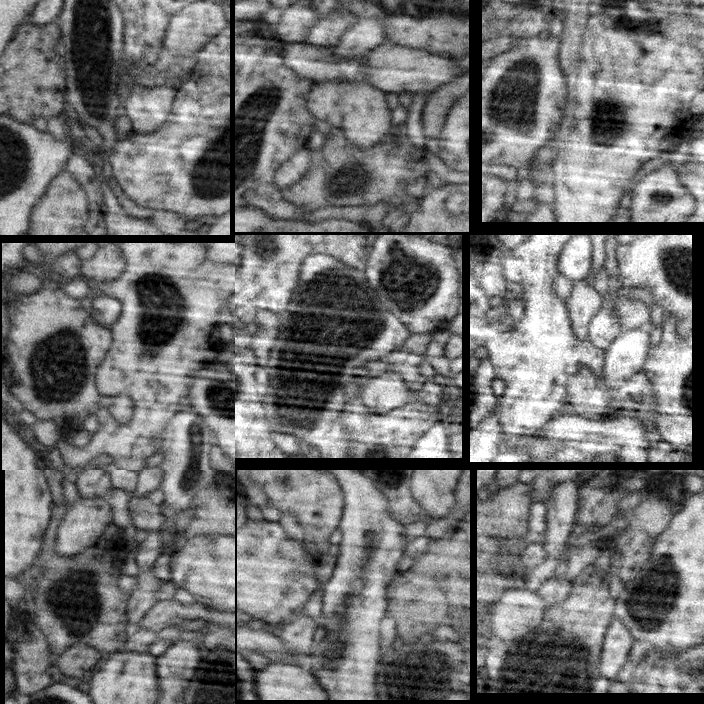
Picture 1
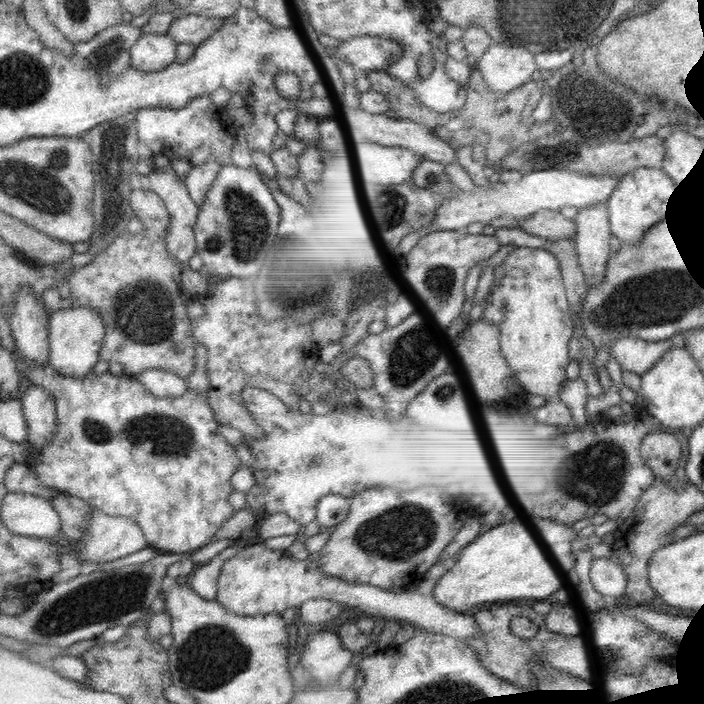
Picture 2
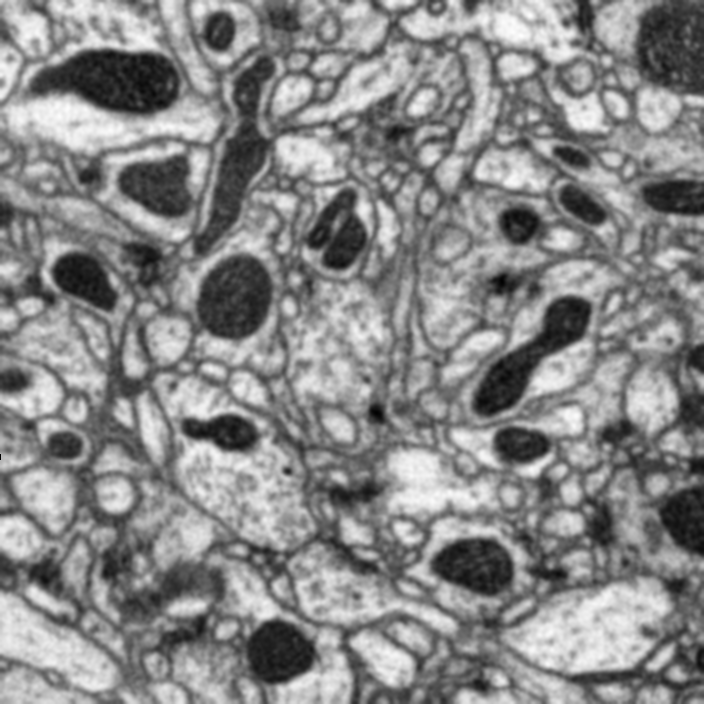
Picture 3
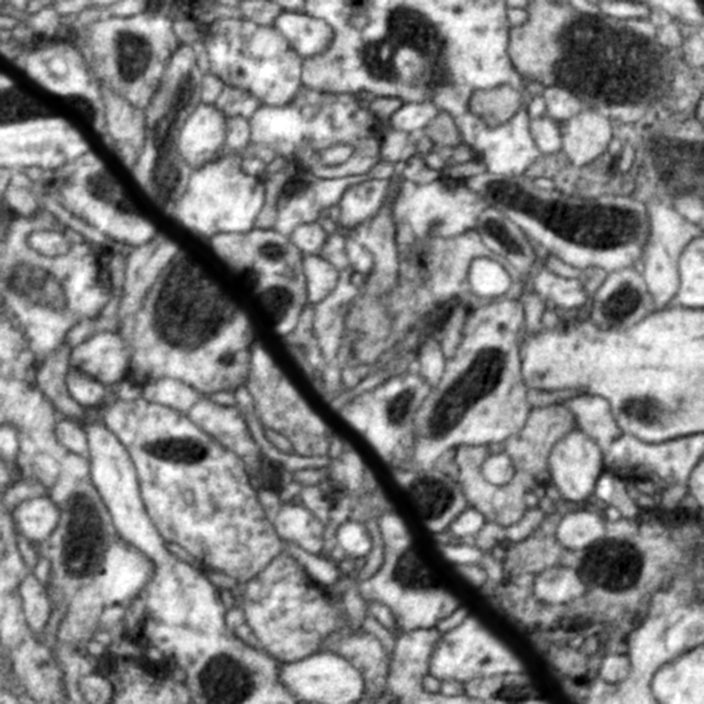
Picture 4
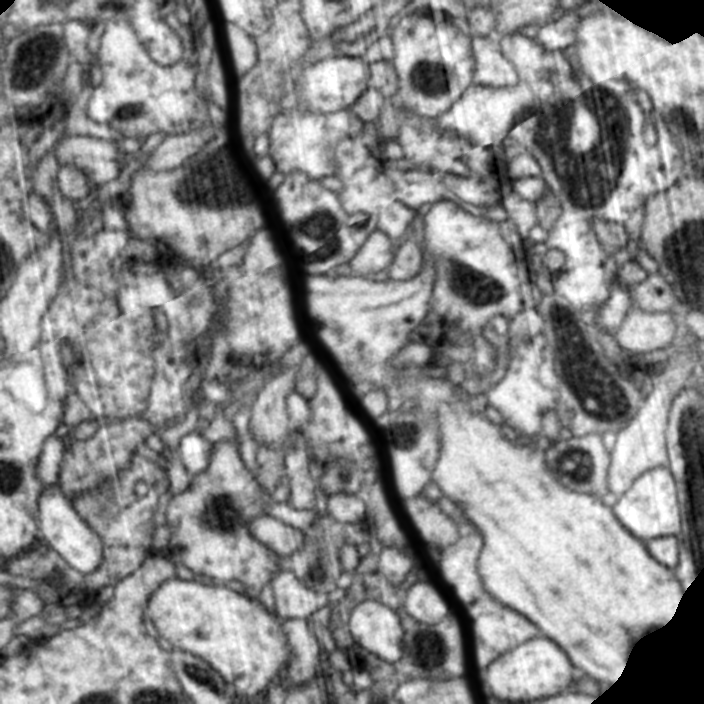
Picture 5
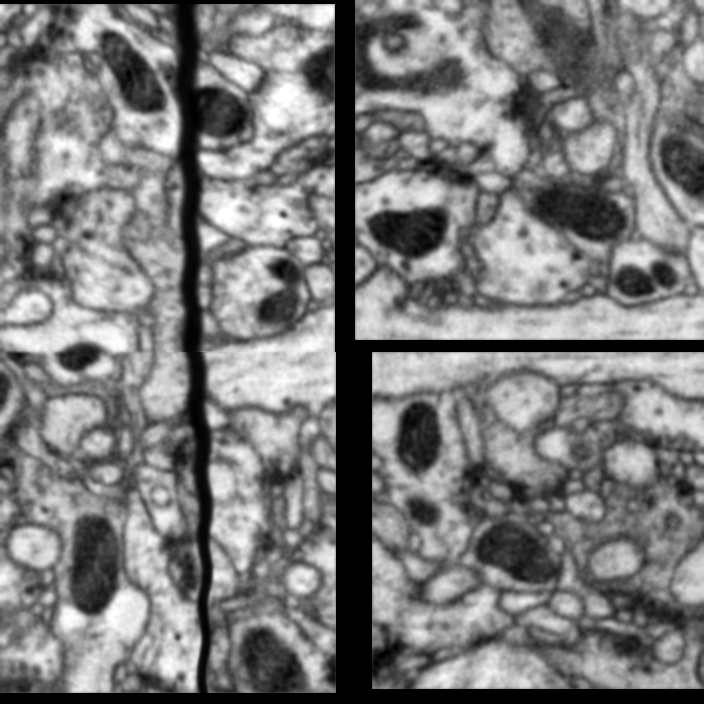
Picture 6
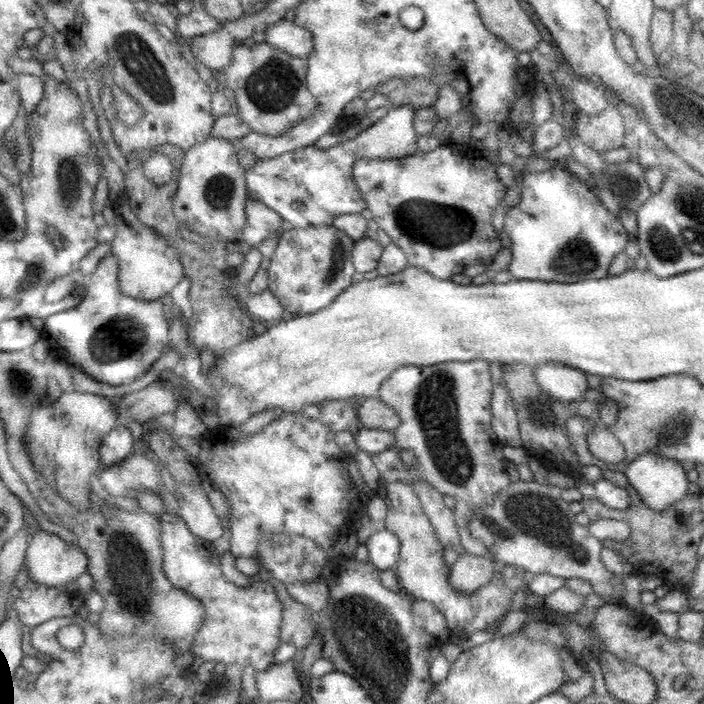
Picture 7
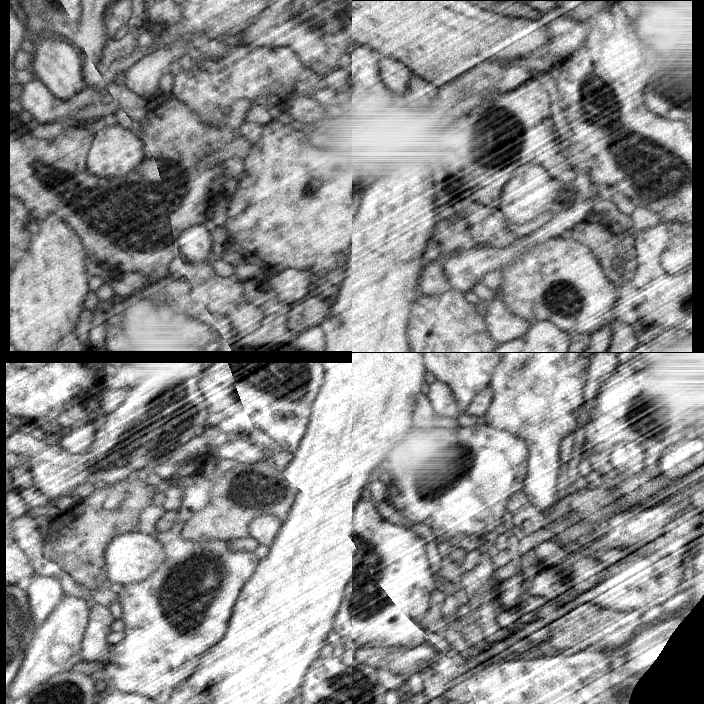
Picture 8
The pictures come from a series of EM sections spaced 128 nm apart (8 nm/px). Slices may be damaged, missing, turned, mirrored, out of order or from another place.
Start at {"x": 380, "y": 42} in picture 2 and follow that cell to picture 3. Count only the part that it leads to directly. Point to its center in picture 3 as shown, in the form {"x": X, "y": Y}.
{"x": 510, "y": 67}

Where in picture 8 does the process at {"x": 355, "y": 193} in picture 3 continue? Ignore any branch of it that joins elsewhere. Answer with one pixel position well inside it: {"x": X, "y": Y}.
{"x": 448, "y": 346}

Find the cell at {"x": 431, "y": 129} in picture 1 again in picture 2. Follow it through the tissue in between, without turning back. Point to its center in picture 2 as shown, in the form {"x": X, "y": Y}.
{"x": 37, "y": 247}

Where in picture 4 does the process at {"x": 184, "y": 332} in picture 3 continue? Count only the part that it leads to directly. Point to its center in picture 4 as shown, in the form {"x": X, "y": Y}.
{"x": 106, "y": 357}

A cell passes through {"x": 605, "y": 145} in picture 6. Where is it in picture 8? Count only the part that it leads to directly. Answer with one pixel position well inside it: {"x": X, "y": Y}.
{"x": 437, "y": 675}

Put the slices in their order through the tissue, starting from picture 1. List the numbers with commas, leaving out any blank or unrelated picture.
1, 2, 3, 4, 5, 6, 7, 8

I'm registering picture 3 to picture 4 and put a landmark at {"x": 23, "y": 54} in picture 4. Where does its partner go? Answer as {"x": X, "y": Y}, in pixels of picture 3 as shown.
{"x": 99, "y": 5}

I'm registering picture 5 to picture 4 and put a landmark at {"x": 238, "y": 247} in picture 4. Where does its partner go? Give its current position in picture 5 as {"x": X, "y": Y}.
{"x": 304, "y": 191}

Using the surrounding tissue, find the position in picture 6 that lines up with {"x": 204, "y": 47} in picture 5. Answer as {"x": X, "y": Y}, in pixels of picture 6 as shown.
{"x": 59, "y": 277}

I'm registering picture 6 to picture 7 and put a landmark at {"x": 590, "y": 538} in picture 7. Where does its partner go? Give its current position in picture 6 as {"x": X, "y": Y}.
{"x": 562, "y": 552}

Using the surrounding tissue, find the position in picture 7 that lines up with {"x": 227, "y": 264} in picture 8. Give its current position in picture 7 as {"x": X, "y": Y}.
{"x": 375, "y": 511}

